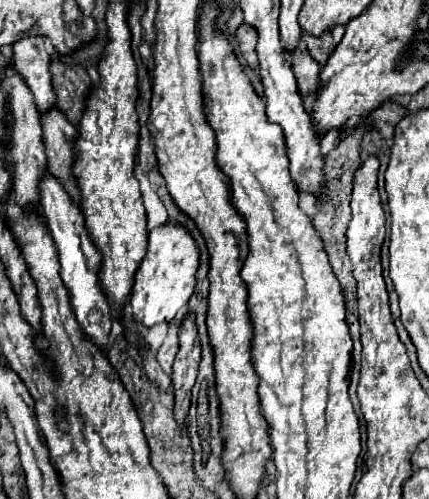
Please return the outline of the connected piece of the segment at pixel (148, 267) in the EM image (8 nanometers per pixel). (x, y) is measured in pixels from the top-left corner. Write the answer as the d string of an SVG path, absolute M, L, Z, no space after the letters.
M166 223L152 229L148 235L148 253L138 267L132 285L130 307L134 319L144 327L152 327L156 323L170 323L178 315L178 311L188 305L188 299L194 293L196 269L198 247L182 225Z

